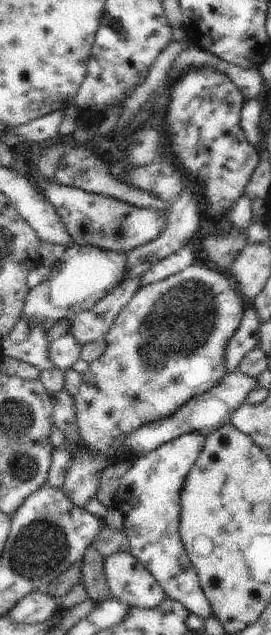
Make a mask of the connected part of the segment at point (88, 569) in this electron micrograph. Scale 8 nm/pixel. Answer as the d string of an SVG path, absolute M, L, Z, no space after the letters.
M90 545L82 559L80 582L87 591L88 597L95 603L106 600L111 596L103 572L103 561L105 558L99 552L99 549L96 549L96 546Z

